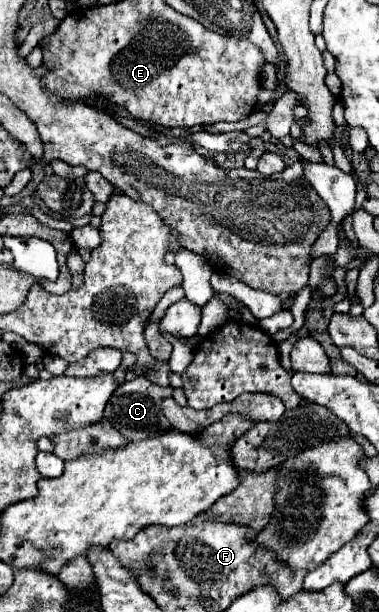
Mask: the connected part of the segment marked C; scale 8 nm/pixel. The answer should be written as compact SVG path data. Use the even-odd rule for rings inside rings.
M134 378L134 380L130 380L130 382L126 382L114 390L112 398L106 404L104 418L110 420L110 424L132 442L154 438L154 436L168 432L172 428L170 422L166 420L166 416L162 414L162 408L160 408L162 400L170 398L170 396L172 396L172 388L154 386L146 378Z

